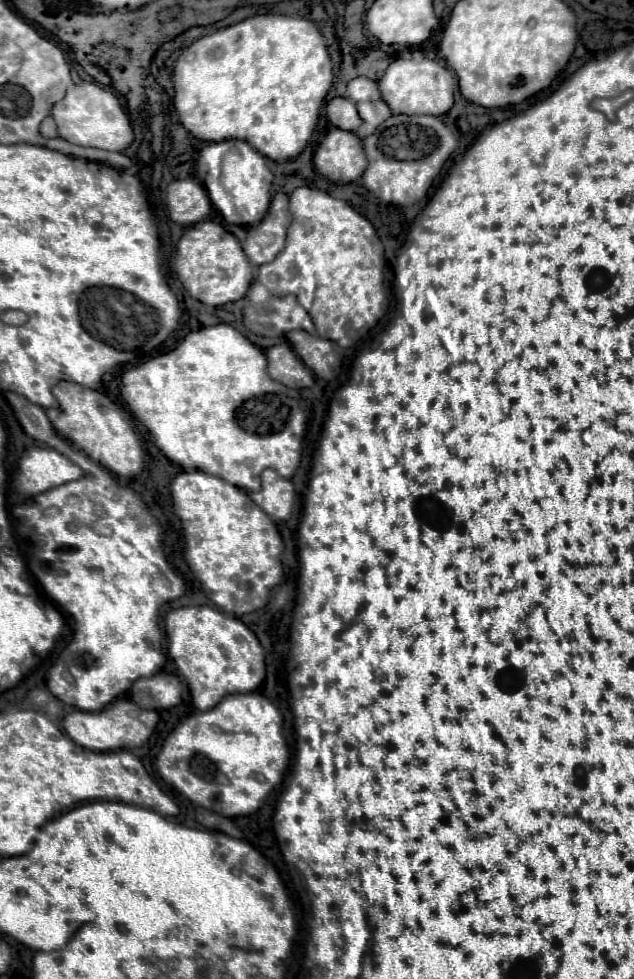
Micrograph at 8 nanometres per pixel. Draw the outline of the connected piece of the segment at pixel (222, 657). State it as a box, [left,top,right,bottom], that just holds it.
[166,606,265,711]

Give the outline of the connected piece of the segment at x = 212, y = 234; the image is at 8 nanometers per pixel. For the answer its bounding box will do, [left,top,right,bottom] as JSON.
[176,220,252,306]

